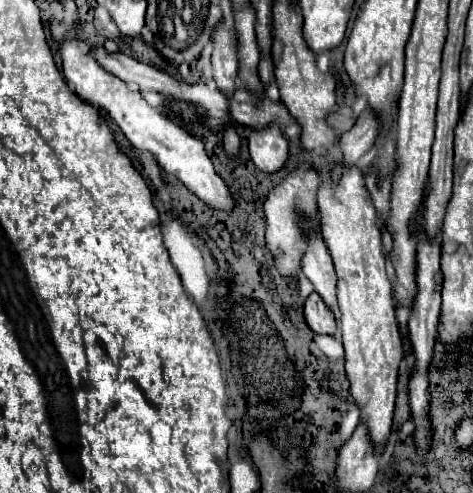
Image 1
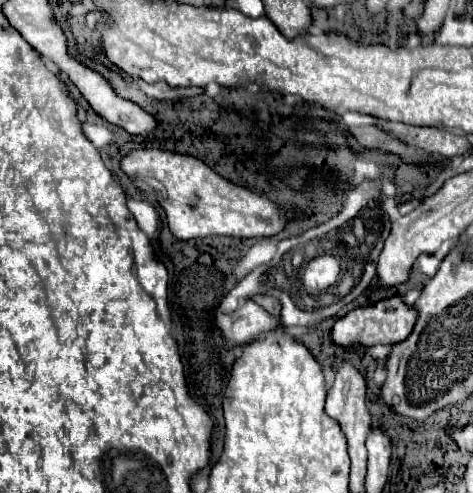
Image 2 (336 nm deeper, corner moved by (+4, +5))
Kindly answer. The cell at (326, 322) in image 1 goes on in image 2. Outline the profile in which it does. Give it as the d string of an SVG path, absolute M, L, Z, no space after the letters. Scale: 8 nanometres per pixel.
M397 295L389 299L381 299L377 303L357 307L349 311L345 317L337 319L331 329L331 341L339 347L375 347L375 345L395 345L407 337L413 329L413 309L405 305Z

